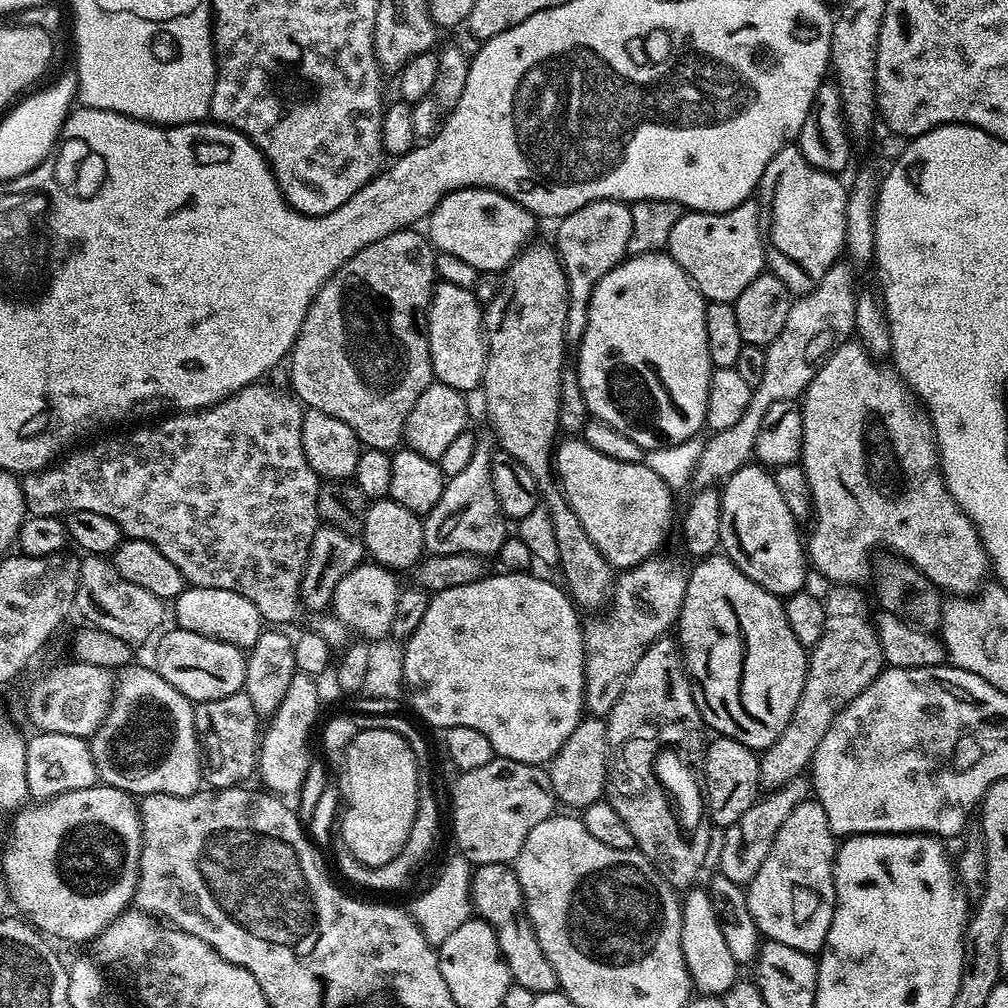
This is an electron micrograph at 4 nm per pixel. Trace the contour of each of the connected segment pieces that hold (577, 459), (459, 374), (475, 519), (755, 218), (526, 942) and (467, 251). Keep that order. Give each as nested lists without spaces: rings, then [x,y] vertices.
[[[568,438],[568,440],[559,445],[554,452],[554,472],[558,477],[558,483],[564,489],[564,497],[570,502],[570,506],[574,510],[574,514],[578,514],[578,522],[582,522],[582,526],[586,530],[586,534],[594,542],[594,546],[598,546],[598,550],[613,569],[623,570],[626,568],[635,568],[644,560],[650,560],[653,556],[661,551],[660,548],[664,544],[664,539],[668,536],[668,531],[672,528],[672,496],[673,489],[666,486],[666,482],[662,482],[662,478],[658,478],[658,474],[654,474],[654,470],[648,468],[647,463],[631,464],[630,462],[614,462],[614,458],[606,458],[606,454],[598,454],[598,450],[590,450],[590,446],[586,446],[586,442],[582,438]]]
[[[440,282],[432,289],[432,302],[428,306],[426,321],[430,362],[435,383],[445,384],[454,390],[471,394],[484,383],[484,367],[488,361],[484,314],[475,291],[462,286]]]
[[[477,446],[474,458],[462,470],[447,477],[442,498],[438,506],[423,517],[424,550],[434,555],[466,554],[476,557],[495,557],[500,551],[502,542],[510,534],[509,521],[494,494],[492,485],[492,457],[484,446]]]
[[[745,202],[728,212],[685,211],[674,230],[670,230],[666,252],[682,266],[705,301],[732,304],[766,268],[760,237],[760,209],[755,203]]]
[[[506,864],[475,865],[471,889],[475,915],[494,930],[500,953],[515,984],[537,994],[557,991],[554,966],[546,962],[546,954],[542,954],[542,946],[538,946],[534,926],[530,922],[527,910],[524,909],[524,895],[516,877],[515,867]]]
[[[459,188],[440,199],[426,221],[426,235],[439,251],[470,262],[477,273],[503,273],[533,239],[536,224],[537,217],[493,188]]]

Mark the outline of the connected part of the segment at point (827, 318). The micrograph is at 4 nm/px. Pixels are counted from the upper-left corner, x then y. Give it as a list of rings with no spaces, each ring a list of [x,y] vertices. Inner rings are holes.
[[[838,262],[833,268],[826,270],[812,292],[793,299],[790,315],[786,317],[786,326],[782,326],[782,334],[778,334],[778,338],[774,338],[774,342],[770,342],[764,349],[766,370],[762,373],[762,382],[752,389],[746,414],[742,414],[742,419],[734,426],[713,432],[704,440],[702,458],[698,458],[696,473],[692,476],[693,485],[710,486],[716,482],[714,480],[723,482],[739,468],[745,468],[753,459],[758,430],[762,426],[762,418],[766,418],[766,410],[770,410],[774,402],[789,399],[790,394],[796,398],[803,397],[814,374],[818,374],[834,349],[853,339],[856,331],[854,306],[858,286],[852,282],[852,274],[853,269],[847,263]]]

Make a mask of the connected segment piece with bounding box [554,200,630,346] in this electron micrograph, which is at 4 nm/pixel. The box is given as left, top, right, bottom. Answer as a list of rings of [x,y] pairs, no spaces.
[[[622,200],[590,202],[563,217],[557,224],[560,225],[556,228],[554,247],[568,279],[568,317],[564,338],[569,345],[579,346],[582,334],[586,334],[594,286],[625,259],[630,242],[630,207]]]

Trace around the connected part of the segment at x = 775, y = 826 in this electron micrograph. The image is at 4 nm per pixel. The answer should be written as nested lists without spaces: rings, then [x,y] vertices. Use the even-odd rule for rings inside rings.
[[[800,780],[791,781],[784,787],[767,793],[754,806],[746,810],[736,824],[725,829],[724,845],[717,867],[722,876],[741,886],[746,886],[753,880],[754,874],[761,868],[766,854],[769,853],[770,846],[781,828],[782,822],[793,812],[794,806],[805,799],[806,786],[805,783],[803,786],[801,782]]]

